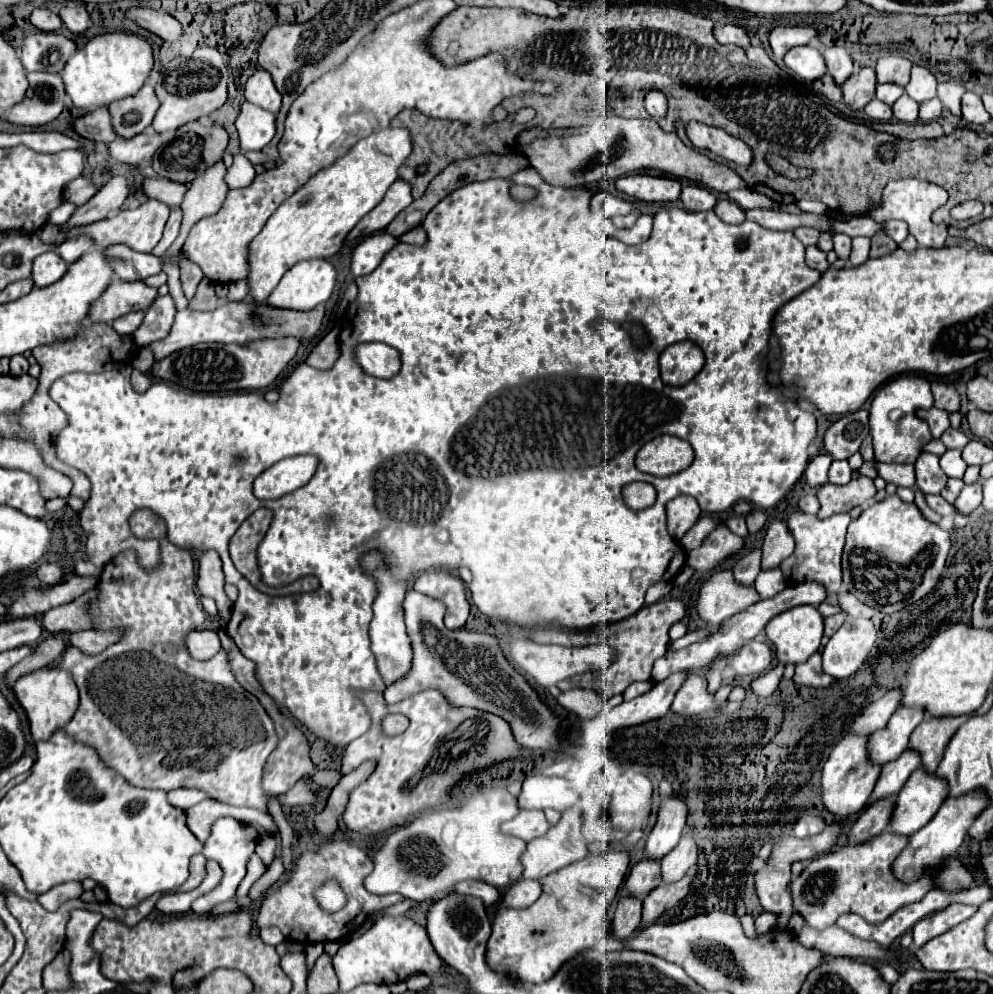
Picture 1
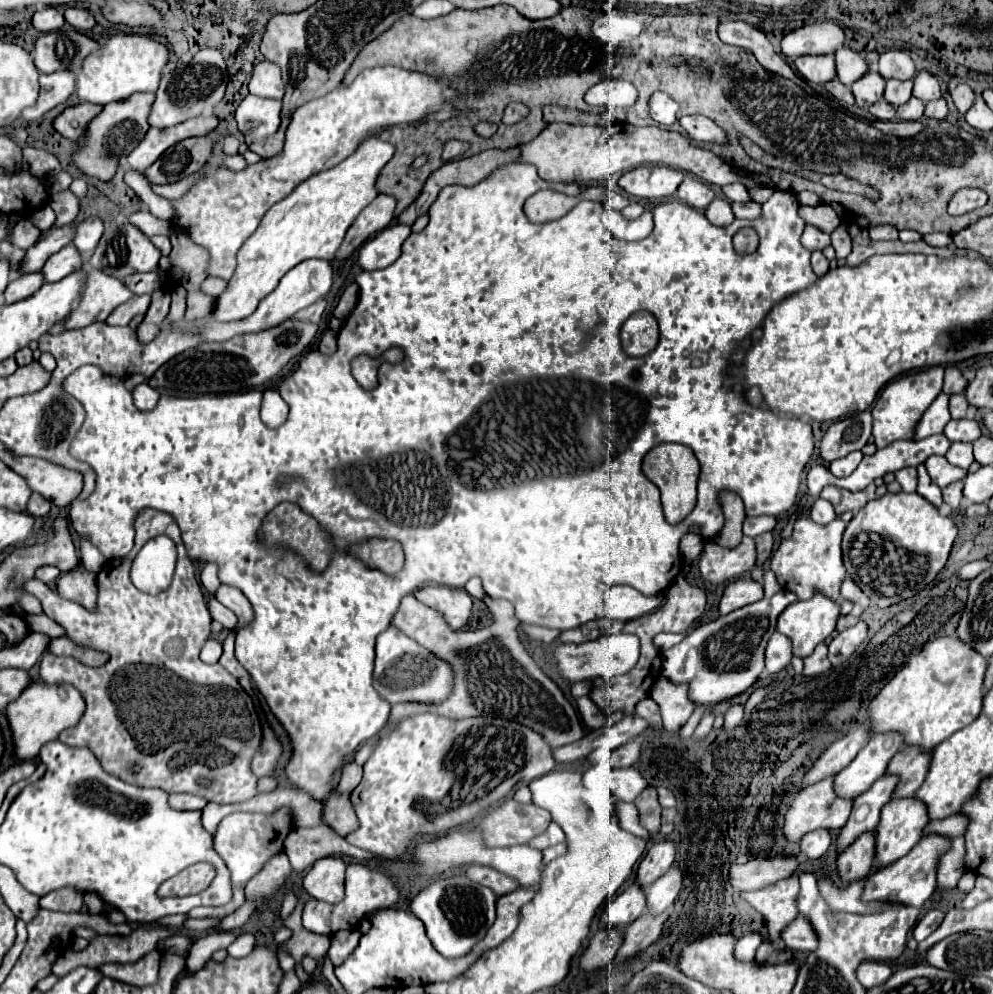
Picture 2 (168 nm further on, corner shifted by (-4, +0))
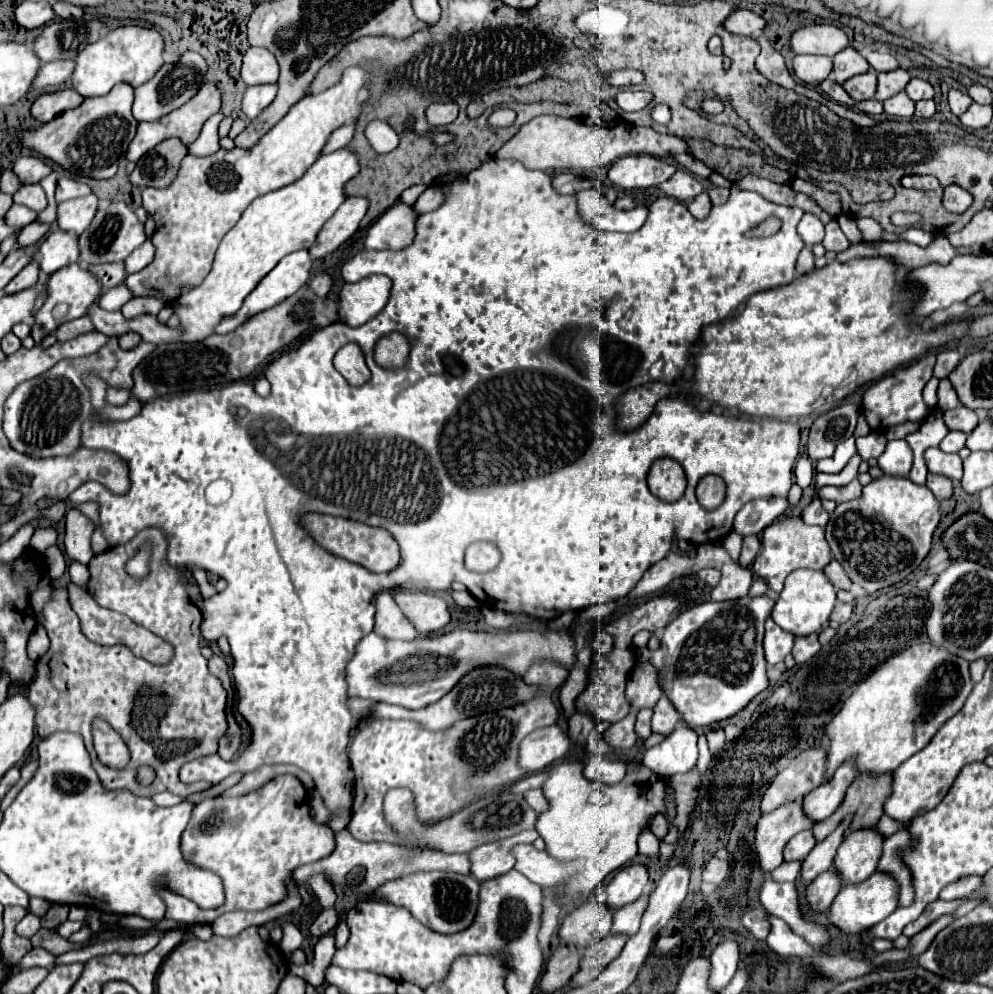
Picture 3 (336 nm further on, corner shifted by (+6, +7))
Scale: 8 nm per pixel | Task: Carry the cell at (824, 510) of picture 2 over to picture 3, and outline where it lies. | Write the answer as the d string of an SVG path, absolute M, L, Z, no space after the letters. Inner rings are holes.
M819 499L811 501L805 511L803 511L803 521L809 523L809 525L819 525L819 527L825 527L827 521L829 521L829 513L821 507Z

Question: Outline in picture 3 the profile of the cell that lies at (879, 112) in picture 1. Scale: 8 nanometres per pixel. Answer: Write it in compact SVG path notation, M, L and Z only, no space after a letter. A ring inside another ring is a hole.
M869 99L869 101L859 101L855 103L855 107L861 111L861 113L867 113L867 115L883 115L883 103L877 101L877 99Z

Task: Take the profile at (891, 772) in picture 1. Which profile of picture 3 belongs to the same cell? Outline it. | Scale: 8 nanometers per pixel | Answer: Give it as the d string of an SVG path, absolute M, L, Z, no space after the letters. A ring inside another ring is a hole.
M841 823L825 841L817 843L813 847L813 851L805 857L803 861L803 867L801 867L801 881L805 885L809 885L817 875L821 875L823 871L827 871L831 865L833 865L833 859L835 859L835 851L837 847L841 845L843 841L843 833L845 829L849 827L849 823Z

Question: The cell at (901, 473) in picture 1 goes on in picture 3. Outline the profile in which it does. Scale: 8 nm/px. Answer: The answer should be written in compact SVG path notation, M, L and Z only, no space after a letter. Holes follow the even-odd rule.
M895 439L887 443L885 451L877 461L883 473L895 477L907 477L913 463L913 451L905 439Z

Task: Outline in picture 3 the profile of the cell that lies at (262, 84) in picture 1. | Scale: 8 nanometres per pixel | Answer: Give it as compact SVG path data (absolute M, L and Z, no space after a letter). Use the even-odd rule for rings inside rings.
M249 47L243 55L241 79L247 85L277 83L279 65L277 65L277 59L273 59L273 53L265 51L263 47Z

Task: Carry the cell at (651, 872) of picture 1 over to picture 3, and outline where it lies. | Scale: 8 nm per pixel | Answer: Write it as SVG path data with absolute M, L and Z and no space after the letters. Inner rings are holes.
M593 895L589 903L577 907L563 919L557 937L569 947L585 949L609 935L611 921L613 913L601 905L601 895Z

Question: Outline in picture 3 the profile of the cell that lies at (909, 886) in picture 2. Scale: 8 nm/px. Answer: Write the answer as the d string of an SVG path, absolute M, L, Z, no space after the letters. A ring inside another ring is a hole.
M875 871L875 875L871 875L867 881L859 885L847 885L845 889L841 889L833 905L829 907L827 917L829 923L835 925L845 935L859 935L861 931L867 931L875 923L885 919L895 909L897 909L897 883L889 875Z

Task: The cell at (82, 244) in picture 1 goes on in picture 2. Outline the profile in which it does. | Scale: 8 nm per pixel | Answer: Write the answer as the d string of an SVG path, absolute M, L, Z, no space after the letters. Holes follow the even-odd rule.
M89 218L89 220L83 220L79 226L77 226L77 234L75 234L75 248L79 250L79 254L83 254L83 258L91 256L95 246L99 244L101 240L101 234L103 234L103 222L99 218Z

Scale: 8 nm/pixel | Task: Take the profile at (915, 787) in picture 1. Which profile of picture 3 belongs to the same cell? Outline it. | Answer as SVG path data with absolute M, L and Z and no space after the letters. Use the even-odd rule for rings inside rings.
M875 829L855 831L843 839L833 861L833 869L839 873L843 885L857 885L875 873L881 845L883 837Z

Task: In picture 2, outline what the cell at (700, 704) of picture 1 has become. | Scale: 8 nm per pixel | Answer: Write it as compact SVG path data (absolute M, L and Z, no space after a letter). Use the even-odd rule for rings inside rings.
M659 678L651 690L651 698L657 702L663 718L663 728L669 732L679 730L695 710L691 698L687 698L687 686L673 684L667 678Z

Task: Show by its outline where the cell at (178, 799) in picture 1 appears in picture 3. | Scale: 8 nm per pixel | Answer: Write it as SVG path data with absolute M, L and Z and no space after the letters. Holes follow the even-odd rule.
M157 793L151 799L153 799L153 803L161 805L161 807L173 807L173 805L177 805L177 803L183 801L183 797L177 797L173 793Z

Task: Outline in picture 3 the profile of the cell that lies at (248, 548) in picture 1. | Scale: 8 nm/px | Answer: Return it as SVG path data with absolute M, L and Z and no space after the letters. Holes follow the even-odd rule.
M317 513L305 515L303 525L307 527L309 535L321 547L325 547L327 551L331 551L331 553L335 553L343 559L349 559L353 563L361 563L369 571L387 573L387 571L393 571L399 565L399 545L393 541L393 537L385 529L369 527L365 523L349 521L349 519L343 519L343 517L329 517L329 515L317 515Z

